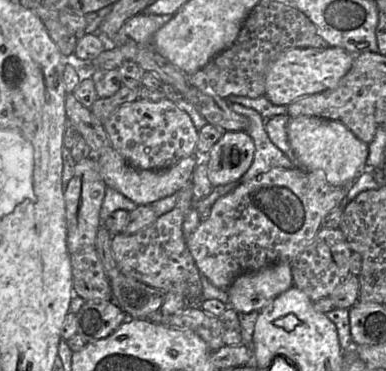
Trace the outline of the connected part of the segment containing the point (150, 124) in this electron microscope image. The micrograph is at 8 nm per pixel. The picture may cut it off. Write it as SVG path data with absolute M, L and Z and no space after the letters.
M136 99L121 106L103 125L112 147L121 154L128 164L138 169L167 169L181 159L195 154L196 151L199 131L195 128L190 116L168 99L157 102Z

